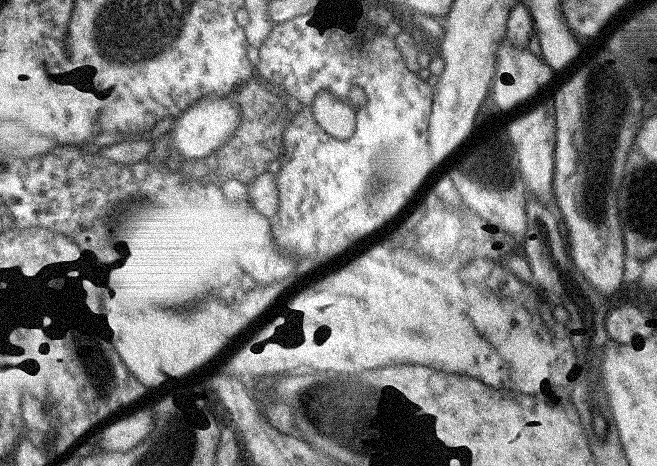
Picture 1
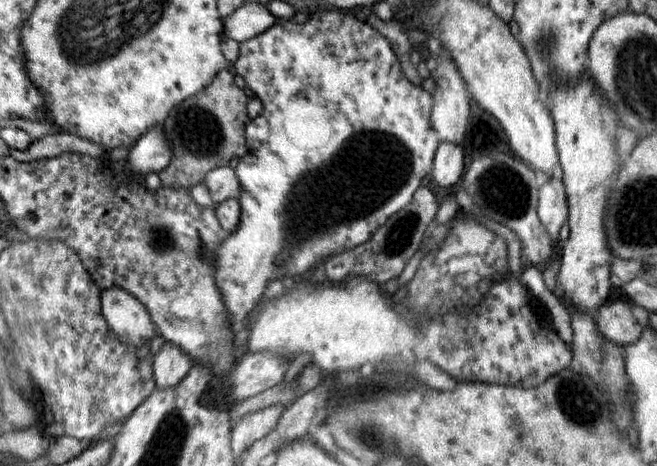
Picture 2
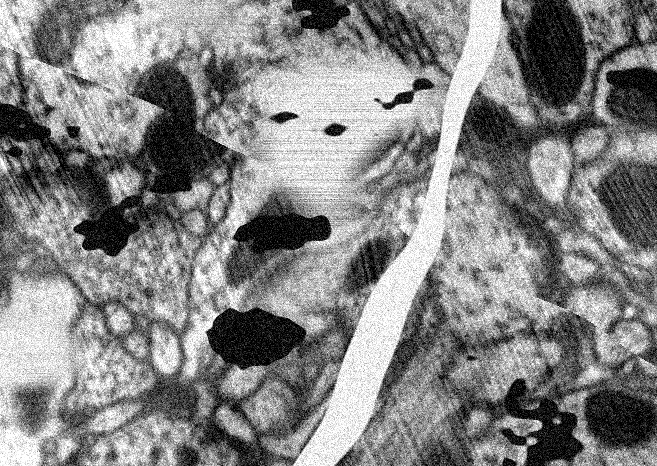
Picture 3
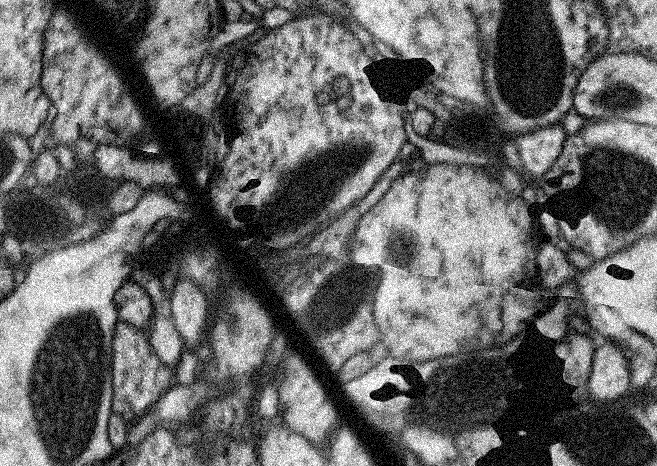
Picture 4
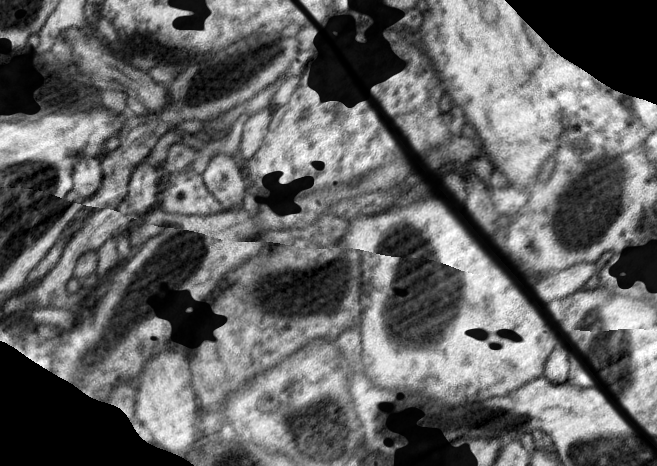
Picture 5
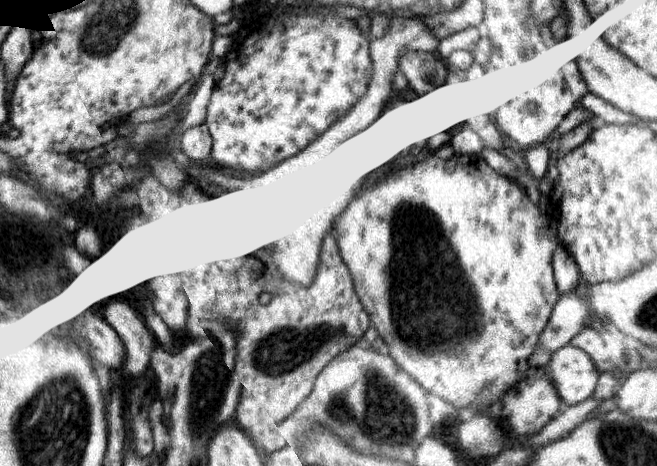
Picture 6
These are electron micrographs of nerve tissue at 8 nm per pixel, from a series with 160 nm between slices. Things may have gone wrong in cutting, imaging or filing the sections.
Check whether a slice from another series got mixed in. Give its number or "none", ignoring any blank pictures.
none

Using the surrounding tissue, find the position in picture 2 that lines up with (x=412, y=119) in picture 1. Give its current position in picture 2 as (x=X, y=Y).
(x=402, y=124)

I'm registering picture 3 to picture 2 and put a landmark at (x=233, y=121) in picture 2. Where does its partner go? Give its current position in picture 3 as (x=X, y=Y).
(x=204, y=99)

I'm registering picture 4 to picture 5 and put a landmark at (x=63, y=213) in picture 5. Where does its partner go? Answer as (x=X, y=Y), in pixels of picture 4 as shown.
(x=103, y=365)

